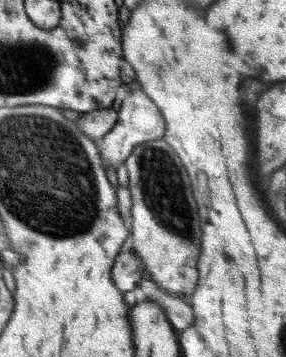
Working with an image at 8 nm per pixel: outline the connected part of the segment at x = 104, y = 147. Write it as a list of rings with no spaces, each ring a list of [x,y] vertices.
[[[129,87],[129,90],[129,95],[124,98],[119,108],[115,126],[98,142],[98,155],[105,169],[109,165],[115,169],[122,166],[138,144],[163,138],[166,132],[165,121],[159,107],[140,87]]]

